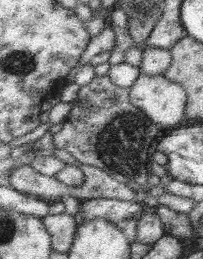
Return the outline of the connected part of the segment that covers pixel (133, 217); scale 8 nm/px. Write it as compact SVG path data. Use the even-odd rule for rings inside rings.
M94 198L91 200L84 200L80 209L82 209L84 221L90 221L92 219L106 219L113 225L116 225L118 229L122 230L126 237L132 242L137 241L137 226L145 212L147 207L138 201L122 201L121 199L106 199L106 198Z

